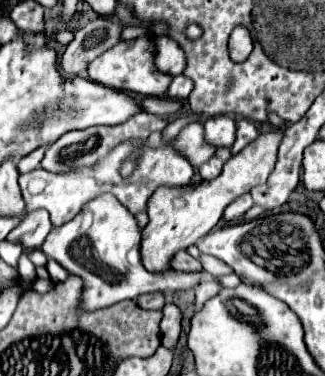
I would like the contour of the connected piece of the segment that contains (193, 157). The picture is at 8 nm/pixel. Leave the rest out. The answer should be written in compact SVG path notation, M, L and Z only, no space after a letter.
M200 122L188 124L182 128L182 132L176 136L176 144L180 146L180 150L184 150L184 158L188 158L188 162L192 162L192 166L202 166L212 154L214 148L208 146L204 142L204 128Z

